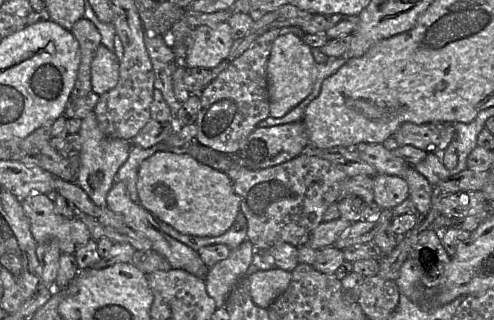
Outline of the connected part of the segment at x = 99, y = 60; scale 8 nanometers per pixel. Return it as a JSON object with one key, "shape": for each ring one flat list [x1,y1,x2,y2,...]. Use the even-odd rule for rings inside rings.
{"shape":[[100,44,91,62,92,91,99,96,116,86,119,80,119,60]]}

